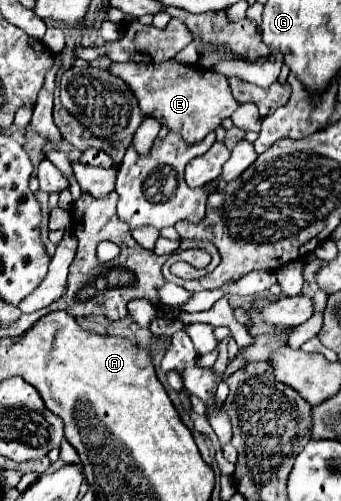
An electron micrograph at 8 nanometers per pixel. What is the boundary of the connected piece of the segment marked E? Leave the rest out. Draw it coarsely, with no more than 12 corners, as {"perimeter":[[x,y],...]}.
{"perimeter":[[175,59],[111,63],[143,117],[187,145],[241,105],[225,75]]}

